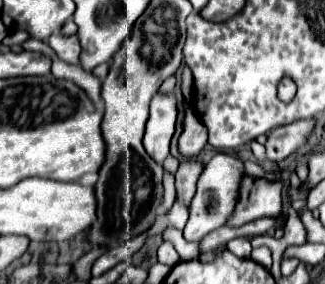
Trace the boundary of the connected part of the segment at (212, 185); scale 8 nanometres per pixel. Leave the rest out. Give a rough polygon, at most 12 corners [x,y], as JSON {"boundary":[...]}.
{"boundary":[[217,153],[199,177],[183,229],[201,241],[235,209],[243,163]]}

